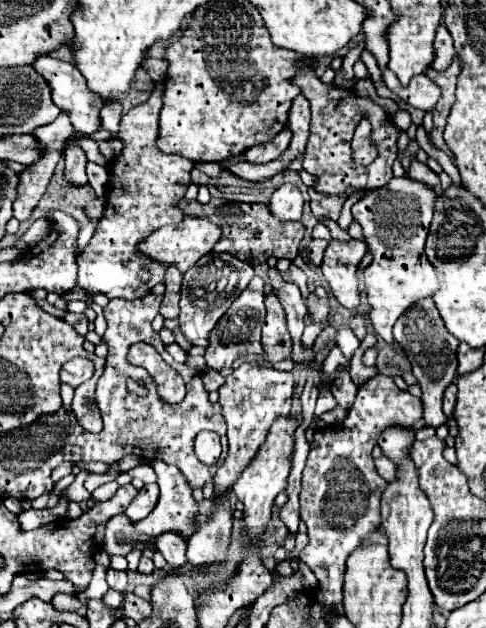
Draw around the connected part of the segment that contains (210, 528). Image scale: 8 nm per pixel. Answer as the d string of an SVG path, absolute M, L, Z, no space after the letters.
M215 497L213 503L215 511L211 519L203 523L187 543L187 561L191 567L219 563L225 559L225 549L231 535L231 507L221 501L221 497Z

